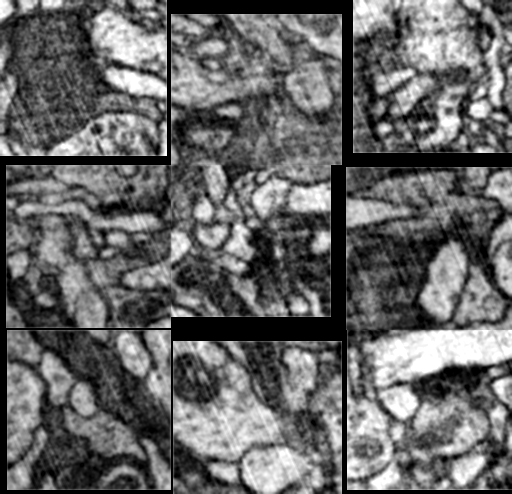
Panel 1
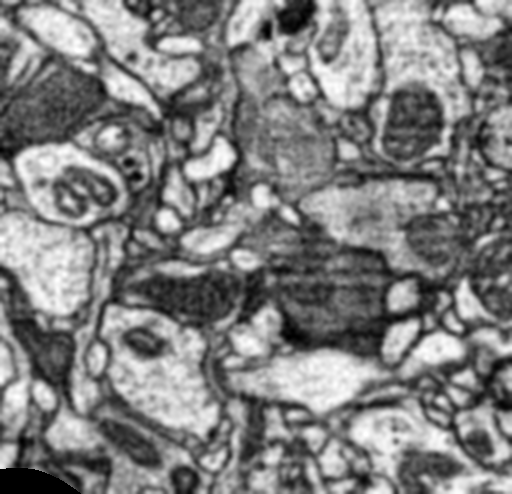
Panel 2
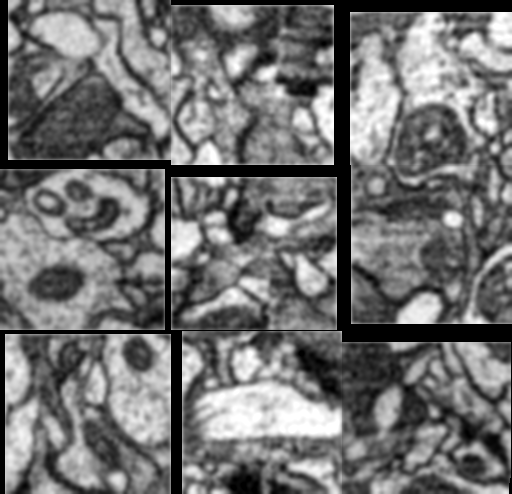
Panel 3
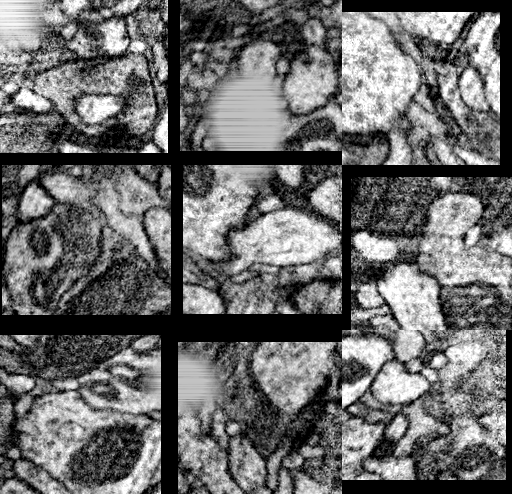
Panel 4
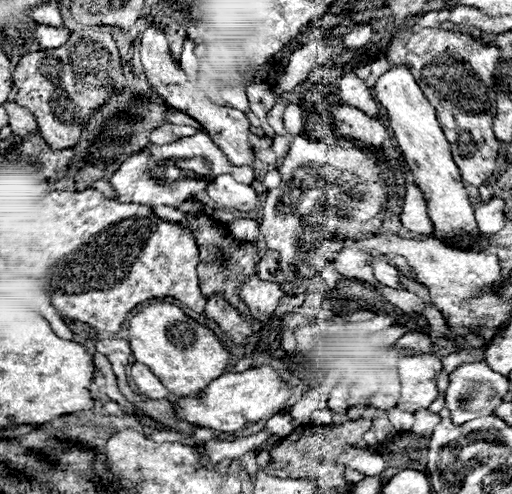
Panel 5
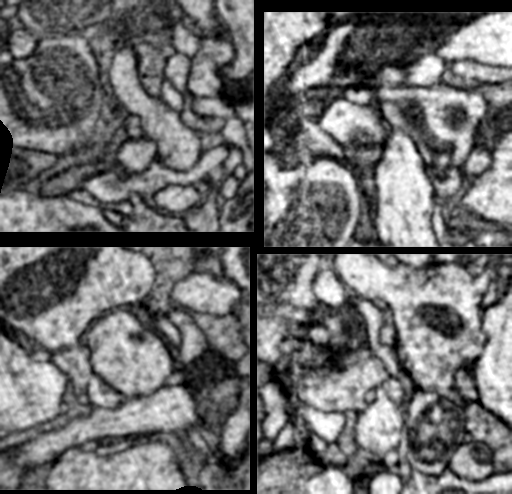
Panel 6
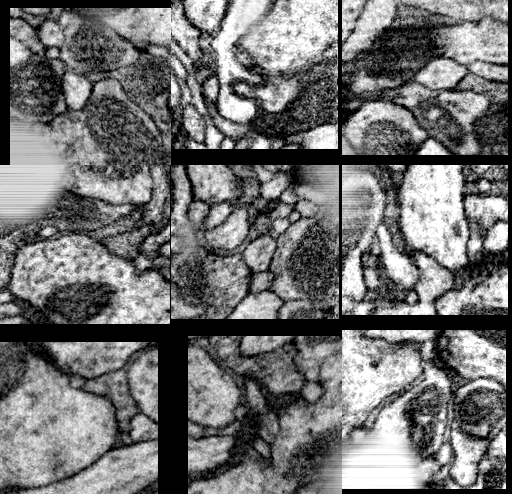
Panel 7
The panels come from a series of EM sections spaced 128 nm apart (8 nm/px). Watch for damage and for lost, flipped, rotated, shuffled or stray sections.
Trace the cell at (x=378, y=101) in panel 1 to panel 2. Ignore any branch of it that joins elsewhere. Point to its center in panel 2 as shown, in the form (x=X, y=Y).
(x=348, y=152)

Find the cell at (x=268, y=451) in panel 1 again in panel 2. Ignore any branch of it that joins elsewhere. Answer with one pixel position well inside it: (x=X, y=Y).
(x=214, y=463)

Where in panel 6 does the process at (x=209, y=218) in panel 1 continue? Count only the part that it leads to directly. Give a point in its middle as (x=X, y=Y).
(x=205, y=81)

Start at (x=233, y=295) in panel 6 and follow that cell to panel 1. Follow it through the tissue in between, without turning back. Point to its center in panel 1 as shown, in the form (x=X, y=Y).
(x=303, y=364)

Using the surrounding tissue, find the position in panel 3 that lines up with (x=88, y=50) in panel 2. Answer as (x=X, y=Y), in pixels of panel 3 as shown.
(x=108, y=54)

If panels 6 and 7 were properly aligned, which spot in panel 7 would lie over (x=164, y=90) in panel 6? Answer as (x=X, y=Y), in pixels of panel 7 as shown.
(x=202, y=121)

